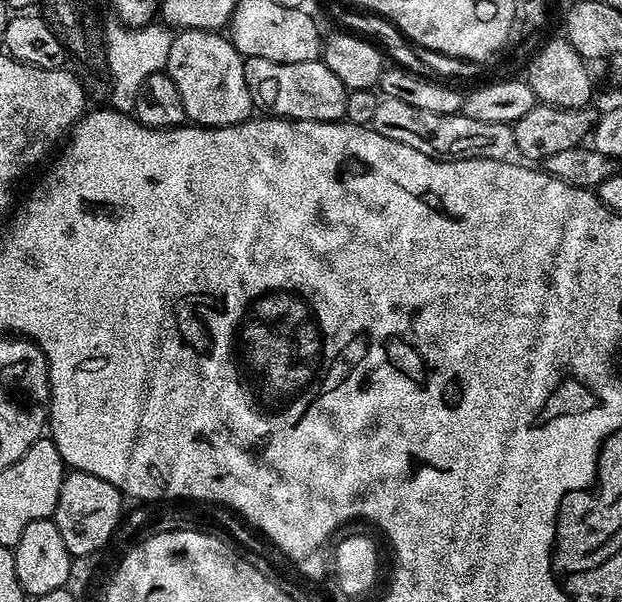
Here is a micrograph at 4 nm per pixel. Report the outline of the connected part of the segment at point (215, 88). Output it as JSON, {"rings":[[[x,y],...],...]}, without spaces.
{"rings":[[[184,29],[174,33],[172,51],[168,51],[168,63],[164,70],[176,83],[180,99],[184,103],[186,121],[208,127],[228,127],[241,121],[249,121],[255,112],[254,100],[244,83],[244,58],[236,51],[229,36],[213,29]]]}

